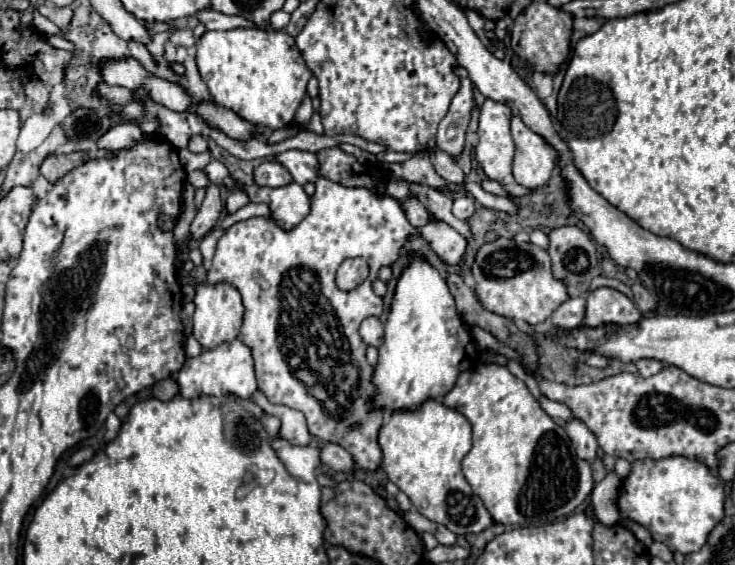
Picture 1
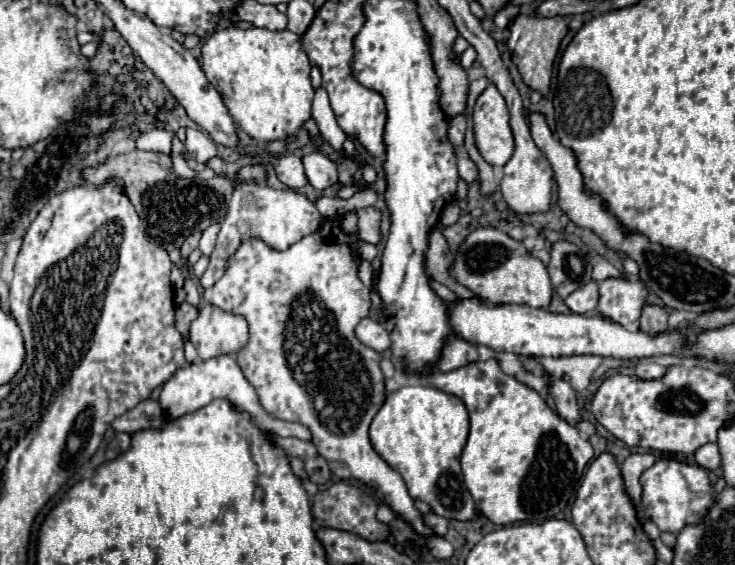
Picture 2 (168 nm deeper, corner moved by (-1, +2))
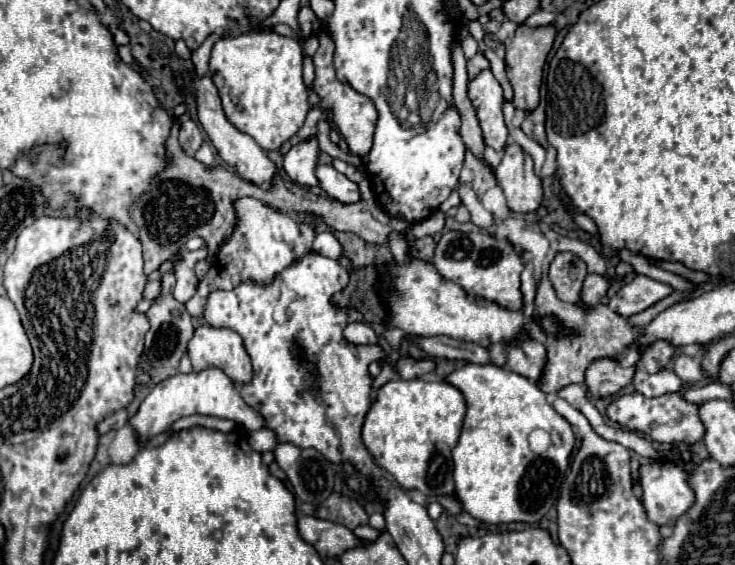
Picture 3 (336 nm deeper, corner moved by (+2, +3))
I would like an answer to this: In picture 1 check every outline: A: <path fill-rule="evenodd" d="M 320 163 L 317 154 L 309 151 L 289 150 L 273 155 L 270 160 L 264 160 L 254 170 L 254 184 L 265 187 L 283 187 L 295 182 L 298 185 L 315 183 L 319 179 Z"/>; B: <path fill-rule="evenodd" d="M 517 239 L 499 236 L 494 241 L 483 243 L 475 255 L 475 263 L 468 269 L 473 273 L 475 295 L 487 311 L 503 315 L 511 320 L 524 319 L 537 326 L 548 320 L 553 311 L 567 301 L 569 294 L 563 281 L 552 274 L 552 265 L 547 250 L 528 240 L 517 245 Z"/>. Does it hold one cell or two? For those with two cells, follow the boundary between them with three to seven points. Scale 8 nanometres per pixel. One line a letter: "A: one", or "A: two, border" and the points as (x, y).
A: two, border (272, 158), (277, 160), (290, 173), (293, 181)
B: one

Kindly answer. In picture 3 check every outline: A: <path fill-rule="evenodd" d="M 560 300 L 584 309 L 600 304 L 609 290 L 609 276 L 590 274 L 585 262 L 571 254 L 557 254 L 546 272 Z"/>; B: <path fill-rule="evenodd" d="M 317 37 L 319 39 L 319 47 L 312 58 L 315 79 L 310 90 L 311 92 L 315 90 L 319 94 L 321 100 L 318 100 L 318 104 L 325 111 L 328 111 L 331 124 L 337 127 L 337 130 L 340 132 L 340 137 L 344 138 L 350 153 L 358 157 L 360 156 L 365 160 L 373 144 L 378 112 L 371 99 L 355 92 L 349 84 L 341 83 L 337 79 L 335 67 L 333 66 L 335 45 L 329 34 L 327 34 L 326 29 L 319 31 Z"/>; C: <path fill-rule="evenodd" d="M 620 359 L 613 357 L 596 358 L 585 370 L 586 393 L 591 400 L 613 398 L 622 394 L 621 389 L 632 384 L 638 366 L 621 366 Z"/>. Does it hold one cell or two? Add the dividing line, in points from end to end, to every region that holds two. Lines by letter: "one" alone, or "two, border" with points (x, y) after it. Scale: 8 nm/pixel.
A: two, border (588, 273), (584, 278), (580, 296), (584, 303), (592, 306)
B: one
C: one

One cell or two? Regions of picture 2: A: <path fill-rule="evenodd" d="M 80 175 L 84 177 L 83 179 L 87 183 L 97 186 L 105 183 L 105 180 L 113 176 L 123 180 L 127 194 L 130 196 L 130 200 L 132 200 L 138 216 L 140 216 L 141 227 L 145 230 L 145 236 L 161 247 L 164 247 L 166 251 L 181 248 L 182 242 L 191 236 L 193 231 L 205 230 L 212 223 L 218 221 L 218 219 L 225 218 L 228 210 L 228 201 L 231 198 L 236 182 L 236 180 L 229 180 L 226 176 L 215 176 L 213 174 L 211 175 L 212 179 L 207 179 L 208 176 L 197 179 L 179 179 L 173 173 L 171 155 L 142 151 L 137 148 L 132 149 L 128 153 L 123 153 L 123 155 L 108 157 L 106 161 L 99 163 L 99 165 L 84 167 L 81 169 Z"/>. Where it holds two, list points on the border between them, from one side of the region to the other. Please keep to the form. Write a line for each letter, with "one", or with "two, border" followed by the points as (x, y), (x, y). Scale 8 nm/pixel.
A: one

